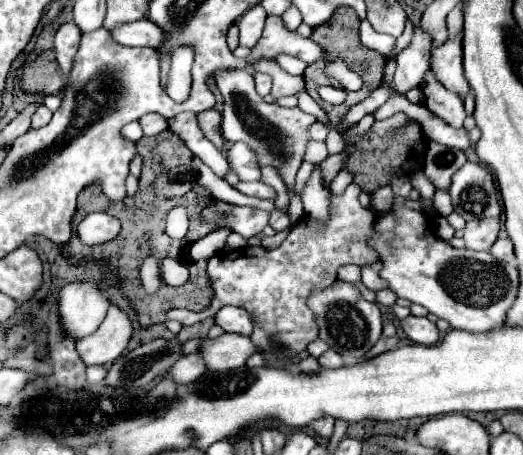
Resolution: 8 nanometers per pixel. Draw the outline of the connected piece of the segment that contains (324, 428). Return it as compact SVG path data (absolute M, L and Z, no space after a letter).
M320 417L320 421L312 421L312 429L314 429L320 437L328 439L328 437L332 435L332 431L334 431L334 419L332 419L332 417Z

